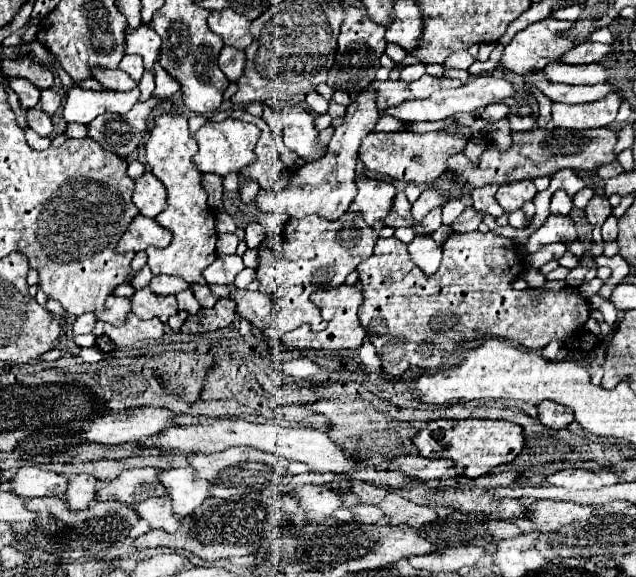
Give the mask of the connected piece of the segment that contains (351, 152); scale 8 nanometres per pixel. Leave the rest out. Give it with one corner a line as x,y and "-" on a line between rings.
365,89
359,93
359,99
355,99
345,113
345,121
335,129
333,139
329,141
325,157
319,159
319,163
307,163
303,165
297,175
291,177
291,185
283,191
259,191
257,197
257,207
263,213
273,213
273,211
285,211
291,217
303,217
309,213
315,213
323,219
335,221
339,219
349,205
353,203
357,195
355,187
355,161
357,161
357,151
359,143
365,135
369,135
379,121
379,111
373,99
373,89

